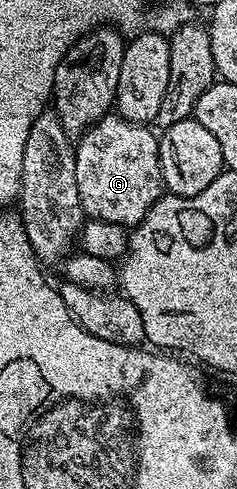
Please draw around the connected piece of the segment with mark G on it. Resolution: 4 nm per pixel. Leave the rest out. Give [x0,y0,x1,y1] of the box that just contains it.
[75,113,165,229]

